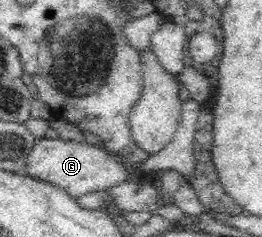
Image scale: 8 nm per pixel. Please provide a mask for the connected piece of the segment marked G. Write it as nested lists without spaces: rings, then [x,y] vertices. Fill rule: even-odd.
[[[59,137],[37,139],[26,162],[26,174],[35,180],[56,184],[75,199],[89,192],[110,189],[128,179],[128,172],[111,150],[101,149],[85,141],[65,141]]]

